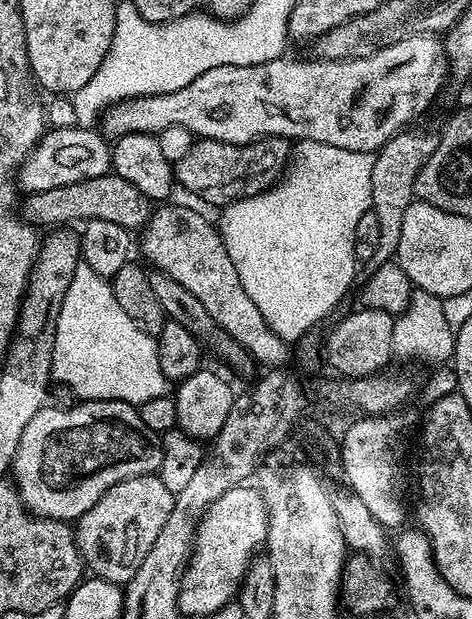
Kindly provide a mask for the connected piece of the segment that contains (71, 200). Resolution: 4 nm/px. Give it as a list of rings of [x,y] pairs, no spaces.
[[[114,172],[95,176],[74,184],[66,184],[58,188],[50,188],[46,192],[28,194],[22,206],[28,209],[27,221],[37,228],[64,228],[69,224],[89,222],[90,220],[114,220],[114,224],[122,224],[129,232],[139,231],[151,218],[153,203],[130,184],[130,180],[122,180]]]

